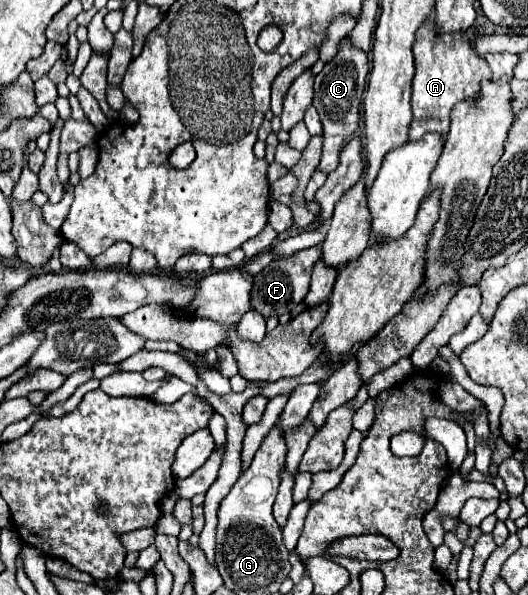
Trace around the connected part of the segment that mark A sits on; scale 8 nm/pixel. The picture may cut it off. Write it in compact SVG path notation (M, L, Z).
M428 21L420 29L420 35L416 35L414 59L416 59L416 75L412 81L414 119L408 129L408 141L418 141L426 133L440 133L444 137L448 131L452 107L458 101L474 99L480 95L480 83L482 79L490 77L490 67L482 57L478 57L472 51L470 39L464 33L434 35L432 21Z

